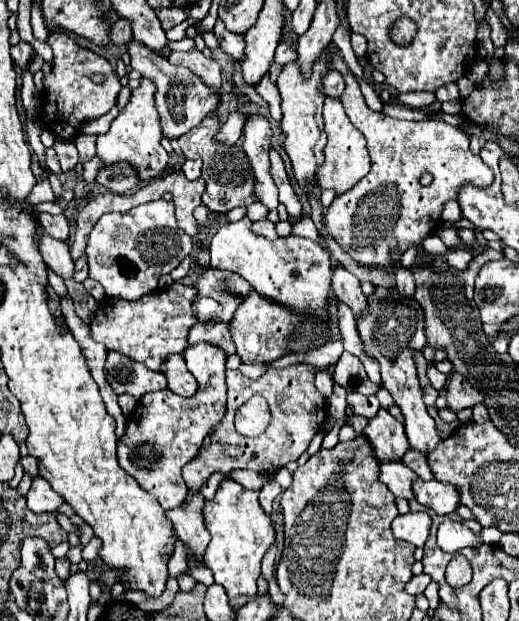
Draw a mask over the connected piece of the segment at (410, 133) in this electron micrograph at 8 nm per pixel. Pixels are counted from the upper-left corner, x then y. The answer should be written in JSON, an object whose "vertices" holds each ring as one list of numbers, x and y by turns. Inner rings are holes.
{"vertices":[[353,73,345,75,345,91,341,95,341,103,345,107,347,117,351,123,367,137,367,149,371,151,371,171,355,183,349,191,335,197,331,207,325,211,325,231,343,247,345,253,349,253,359,265,365,267,393,267,391,257,403,255,409,247,417,249,417,261,415,265,427,265,429,253,423,249,423,241,435,233,437,225,441,225,441,211,443,203,457,199,459,189,465,183,471,183,473,187,487,187,493,183,493,171,469,151,469,137,459,129,445,121,399,121,393,117,387,117,383,113,371,111,361,95,359,83,353,77],[423,173,433,175,433,183,423,187,419,183]]}

